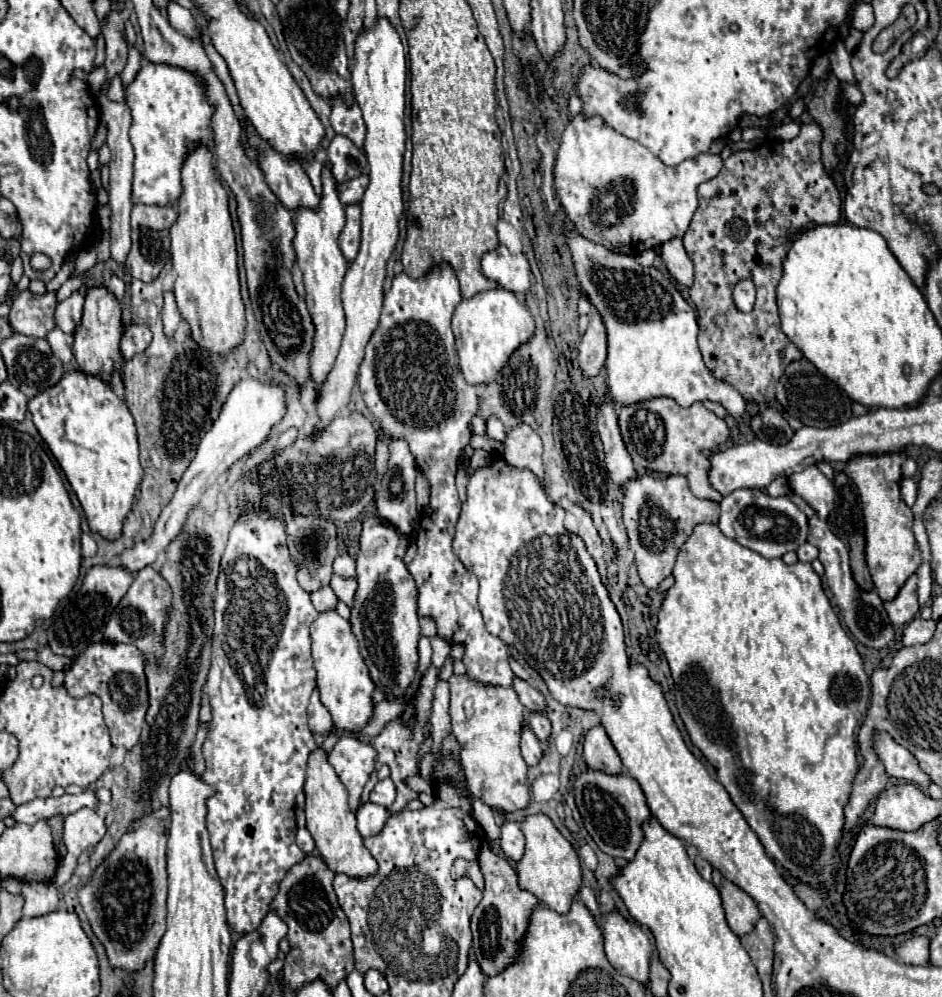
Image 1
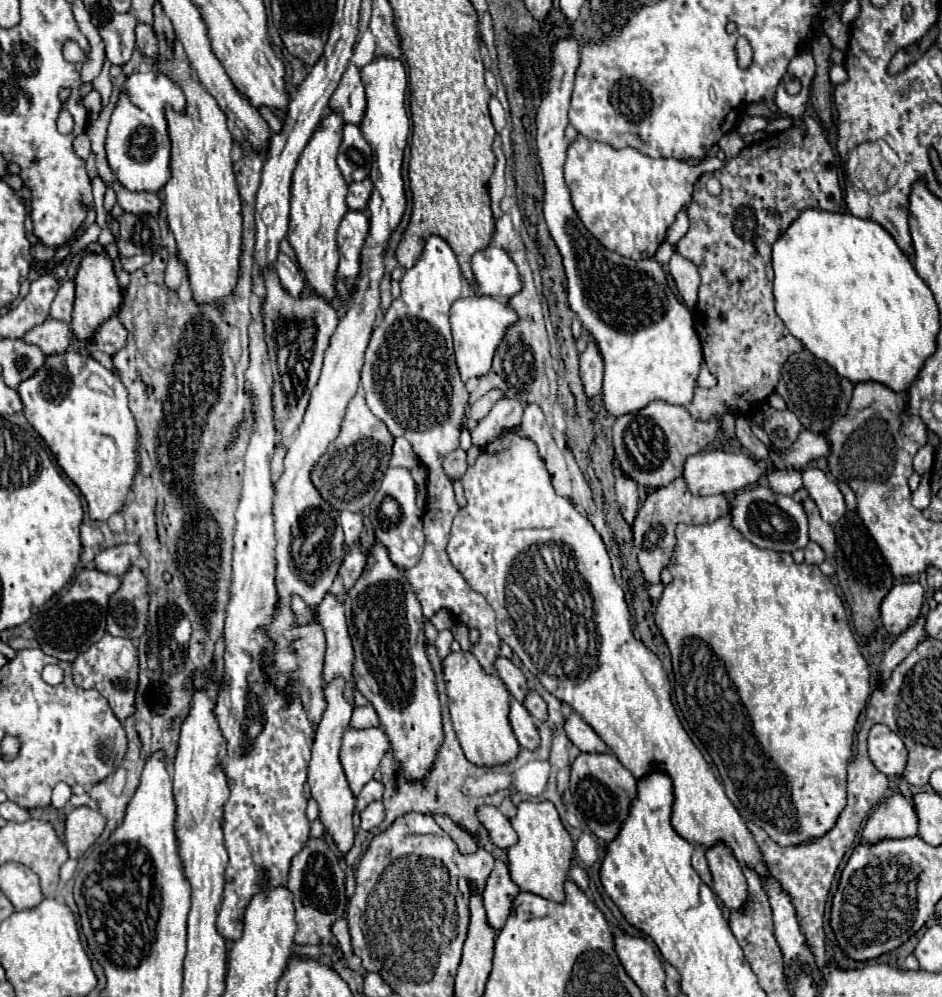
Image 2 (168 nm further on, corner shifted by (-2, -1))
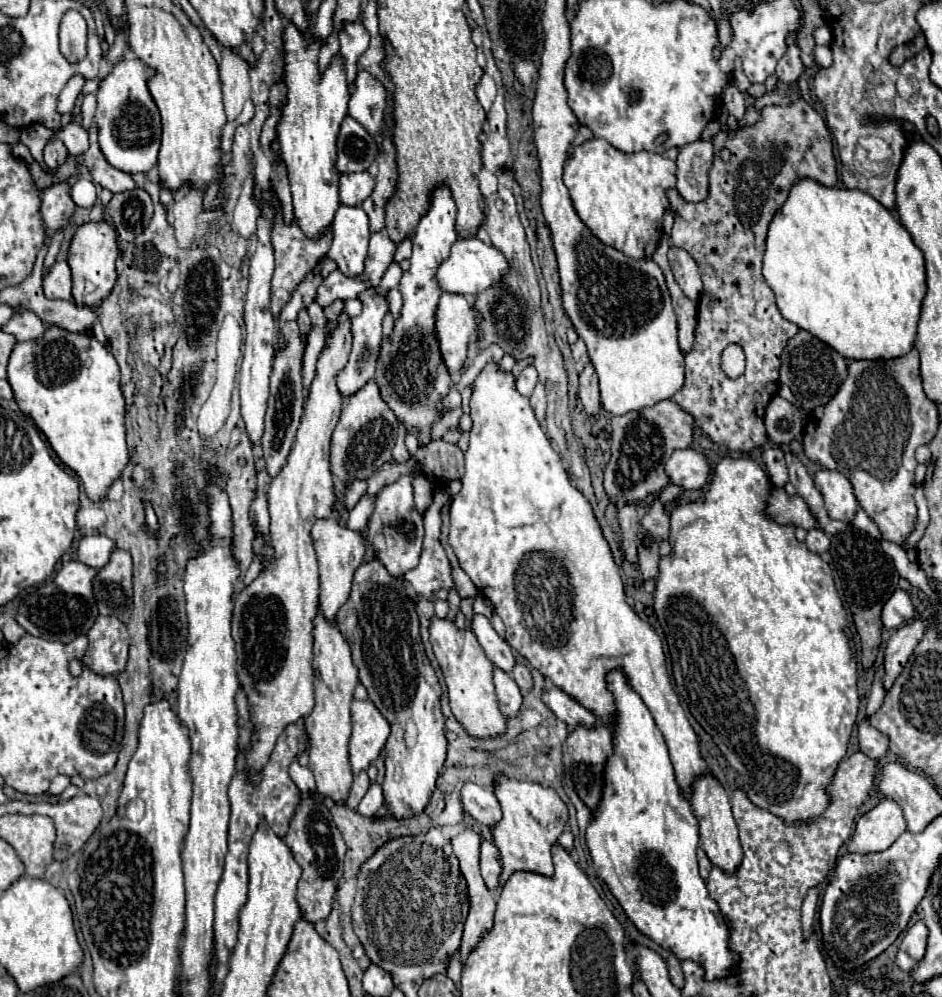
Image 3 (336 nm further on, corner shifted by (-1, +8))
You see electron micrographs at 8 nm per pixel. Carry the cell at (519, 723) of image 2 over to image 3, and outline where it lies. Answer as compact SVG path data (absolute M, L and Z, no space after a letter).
M494 668L494 688L496 688L500 712L504 716L516 716L522 706L522 694L514 678L500 668Z

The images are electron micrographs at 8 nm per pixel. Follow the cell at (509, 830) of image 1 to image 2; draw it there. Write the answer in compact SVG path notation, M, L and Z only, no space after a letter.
M481 807L477 815L481 823L487 827L491 841L499 849L507 849L515 845L515 831L511 827L511 821L497 807Z

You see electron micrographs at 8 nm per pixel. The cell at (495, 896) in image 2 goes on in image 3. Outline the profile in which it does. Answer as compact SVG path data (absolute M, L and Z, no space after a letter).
M482 840L482 852L480 852L480 868L482 868L482 878L486 882L486 886L490 890L494 890L498 886L498 876L502 872L500 866L500 856L498 856L498 848L488 842Z

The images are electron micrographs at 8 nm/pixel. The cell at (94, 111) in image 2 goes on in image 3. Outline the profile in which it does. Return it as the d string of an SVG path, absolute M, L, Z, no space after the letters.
M86 94L82 98L82 108L80 108L80 126L84 130L88 130L94 122L94 110L96 110L96 96L94 94Z

